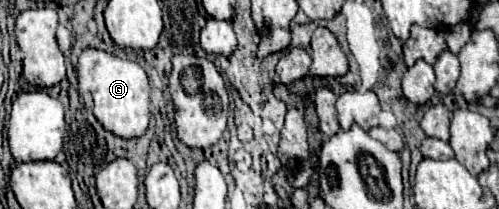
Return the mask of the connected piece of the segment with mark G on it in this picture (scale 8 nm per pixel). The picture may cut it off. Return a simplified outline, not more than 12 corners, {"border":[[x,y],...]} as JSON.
{"border":[[102,50],[78,58],[78,92],[112,134],[150,122],[142,66]]}

